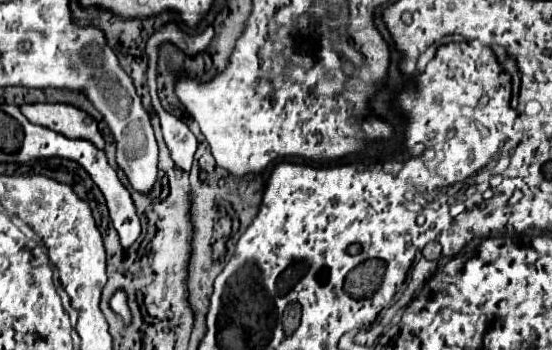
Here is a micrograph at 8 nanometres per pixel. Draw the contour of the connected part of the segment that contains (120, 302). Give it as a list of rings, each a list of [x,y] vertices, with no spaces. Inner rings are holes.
[[[116,291],[114,297],[110,299],[110,307],[116,315],[120,315],[124,319],[124,323],[128,325],[130,323],[130,309],[128,309],[128,303],[126,303],[126,293],[124,291]]]

